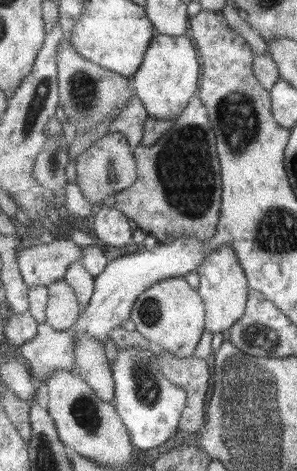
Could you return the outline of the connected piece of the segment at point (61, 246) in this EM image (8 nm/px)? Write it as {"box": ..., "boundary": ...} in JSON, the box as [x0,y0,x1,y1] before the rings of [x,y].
{"box":[17,238,83,288],"boundary":[[[59,238],[48,244],[20,245],[17,259],[29,288],[38,285],[51,287],[53,282],[66,279],[70,265],[81,261],[83,252],[83,246],[77,245],[73,239]]]}

